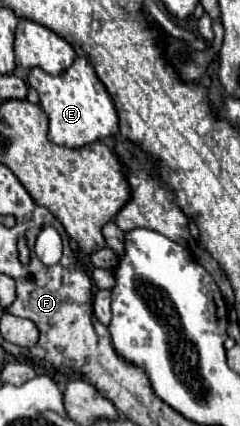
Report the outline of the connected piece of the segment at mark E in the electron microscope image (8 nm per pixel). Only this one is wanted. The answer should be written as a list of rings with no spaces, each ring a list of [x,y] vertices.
[[[80,56],[62,76],[52,76],[40,68],[30,70],[28,84],[38,92],[40,106],[50,120],[50,142],[68,148],[80,148],[118,132],[118,114],[106,86],[98,80],[88,58]]]

